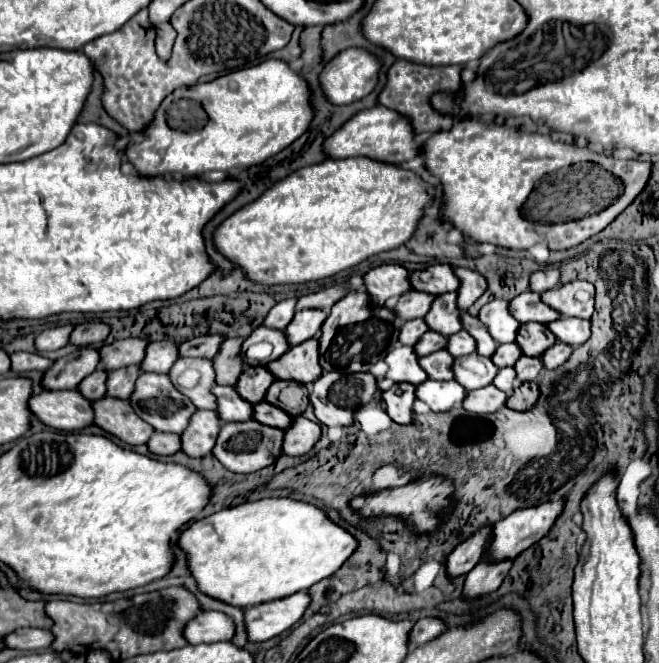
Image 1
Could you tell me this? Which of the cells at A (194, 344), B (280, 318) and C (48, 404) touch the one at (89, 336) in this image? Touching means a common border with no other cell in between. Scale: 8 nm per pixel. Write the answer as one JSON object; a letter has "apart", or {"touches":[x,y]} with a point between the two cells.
{"A":"apart","B":"apart","C":"apart"}

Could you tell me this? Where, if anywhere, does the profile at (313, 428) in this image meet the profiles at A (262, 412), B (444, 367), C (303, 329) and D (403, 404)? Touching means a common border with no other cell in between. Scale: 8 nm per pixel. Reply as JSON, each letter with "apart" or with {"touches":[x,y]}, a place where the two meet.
{"A":{"touches":[290,423]},"B":"apart","C":"apart","D":"apart"}

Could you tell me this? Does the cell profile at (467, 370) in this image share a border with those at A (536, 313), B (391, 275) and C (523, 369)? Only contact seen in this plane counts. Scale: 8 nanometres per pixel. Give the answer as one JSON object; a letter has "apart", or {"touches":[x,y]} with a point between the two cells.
{"A":"apart","B":"apart","C":"apart"}

